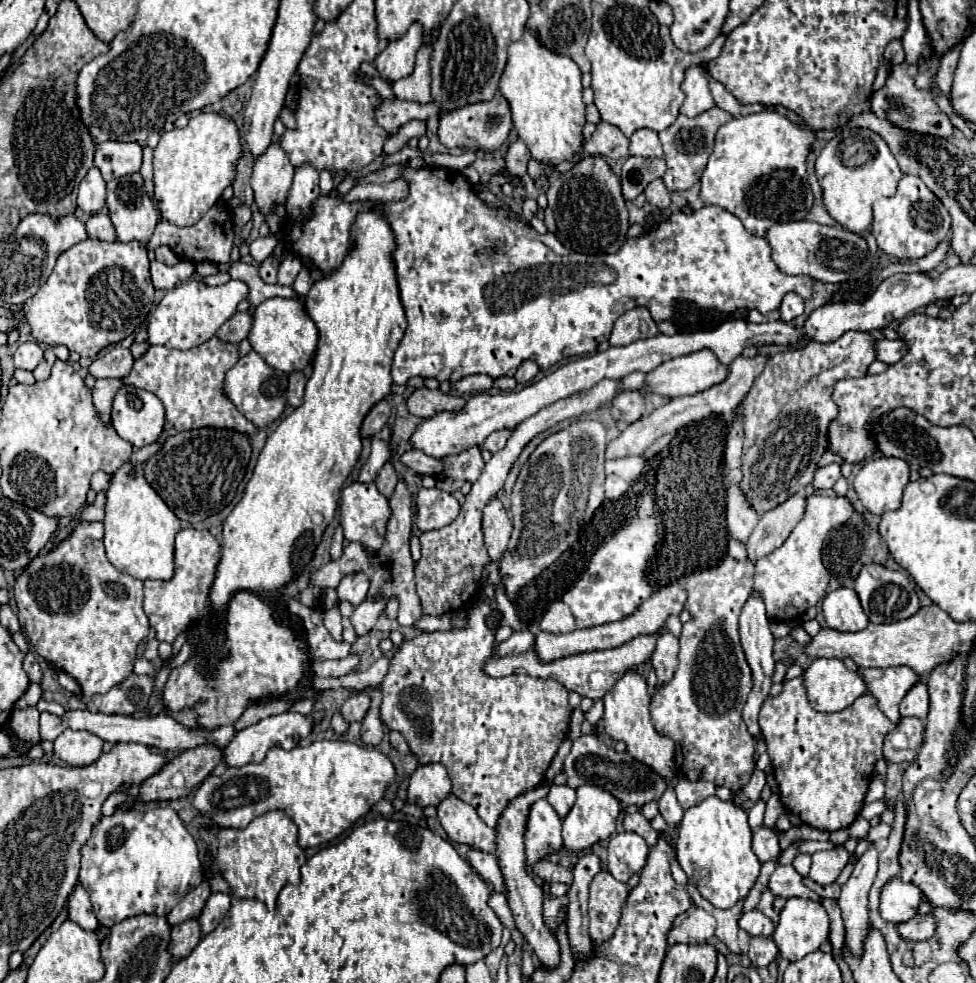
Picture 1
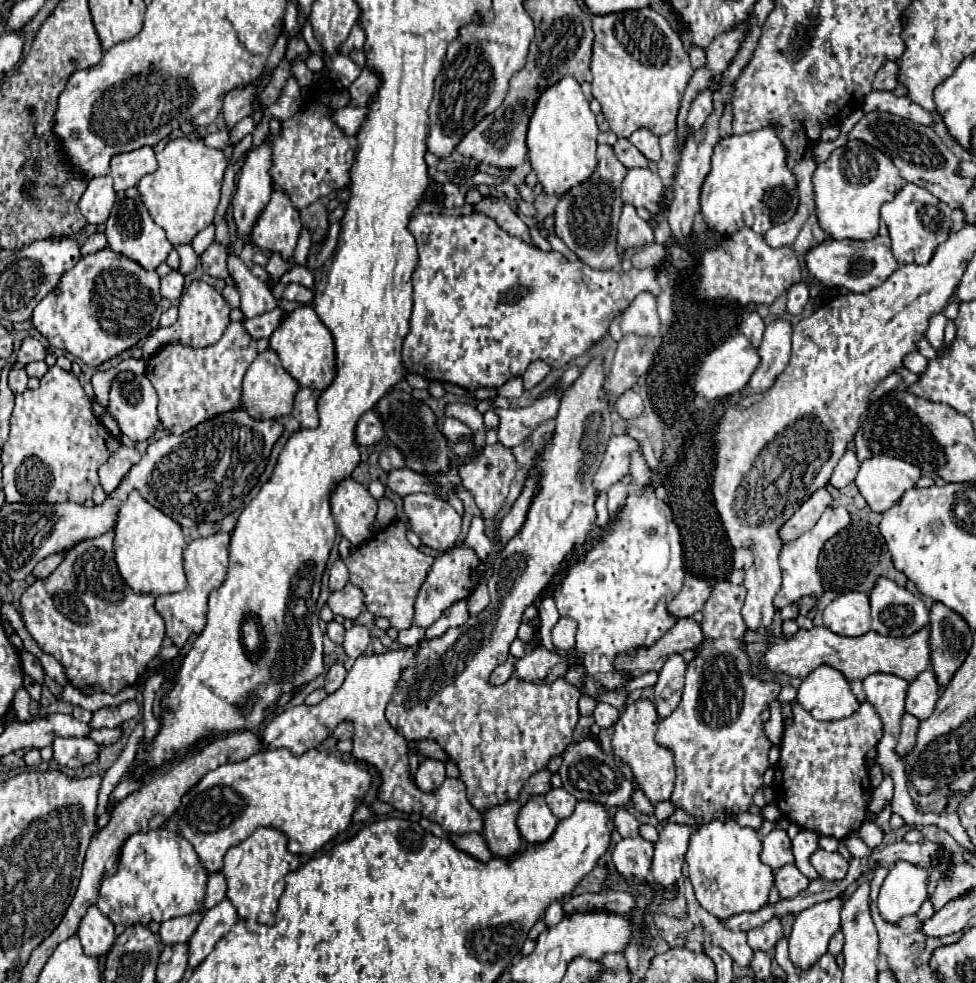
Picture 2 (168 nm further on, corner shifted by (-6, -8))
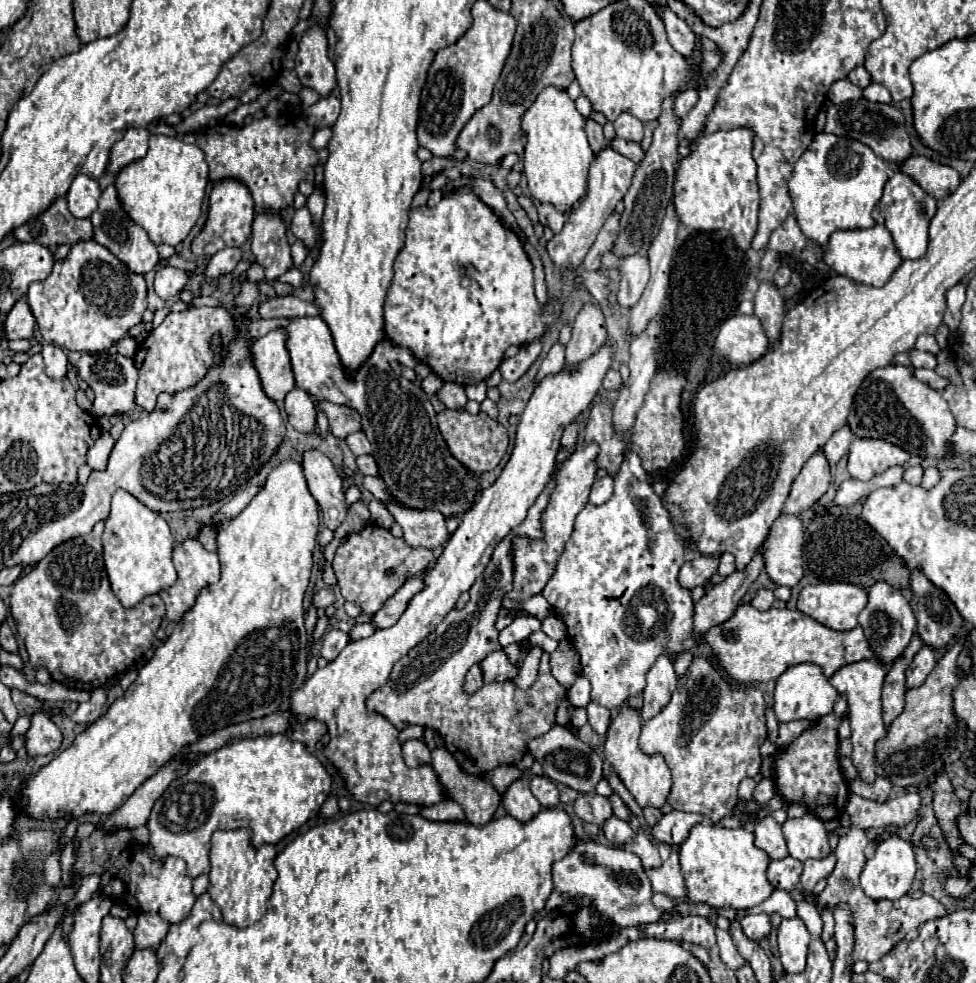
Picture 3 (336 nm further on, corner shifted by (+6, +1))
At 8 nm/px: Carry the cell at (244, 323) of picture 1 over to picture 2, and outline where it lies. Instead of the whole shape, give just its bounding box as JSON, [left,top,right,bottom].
[244,308,284,340]

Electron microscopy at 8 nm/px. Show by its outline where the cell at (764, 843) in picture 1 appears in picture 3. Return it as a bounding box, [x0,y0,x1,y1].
[754,817,788,859]

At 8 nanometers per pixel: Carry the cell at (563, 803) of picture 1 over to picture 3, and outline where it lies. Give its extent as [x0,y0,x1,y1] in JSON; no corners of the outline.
[530,777,560,807]

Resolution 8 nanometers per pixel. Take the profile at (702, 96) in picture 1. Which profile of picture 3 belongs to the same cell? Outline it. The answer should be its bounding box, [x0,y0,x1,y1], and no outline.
[674,89,698,119]

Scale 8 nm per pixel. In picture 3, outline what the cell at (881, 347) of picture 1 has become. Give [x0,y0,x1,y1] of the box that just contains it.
[912,351,936,369]

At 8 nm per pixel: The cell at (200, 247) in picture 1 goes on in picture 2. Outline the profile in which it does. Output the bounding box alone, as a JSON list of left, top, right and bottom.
[228,256,276,318]

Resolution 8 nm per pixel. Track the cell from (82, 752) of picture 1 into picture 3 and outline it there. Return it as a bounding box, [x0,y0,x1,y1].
[24,711,62,757]

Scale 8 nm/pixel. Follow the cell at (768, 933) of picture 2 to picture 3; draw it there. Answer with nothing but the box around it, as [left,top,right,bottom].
[740,913,770,941]

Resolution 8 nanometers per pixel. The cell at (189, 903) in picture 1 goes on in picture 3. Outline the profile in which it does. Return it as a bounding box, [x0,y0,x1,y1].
[134,913,168,951]

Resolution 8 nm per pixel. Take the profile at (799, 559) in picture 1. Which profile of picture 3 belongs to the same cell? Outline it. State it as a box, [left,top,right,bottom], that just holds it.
[764,515,804,587]

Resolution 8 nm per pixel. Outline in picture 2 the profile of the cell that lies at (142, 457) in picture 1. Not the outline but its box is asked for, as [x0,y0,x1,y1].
[32,550,66,578]

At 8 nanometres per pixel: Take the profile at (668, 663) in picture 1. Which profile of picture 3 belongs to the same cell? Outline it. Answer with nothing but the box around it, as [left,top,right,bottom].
[642,655,678,721]

